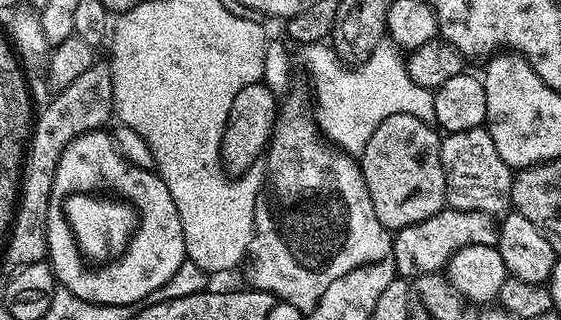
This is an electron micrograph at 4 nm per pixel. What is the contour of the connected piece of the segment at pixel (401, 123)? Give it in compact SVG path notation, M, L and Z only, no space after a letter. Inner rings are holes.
M391 114L371 134L371 142L359 154L361 173L367 182L367 194L371 194L371 206L375 206L375 218L390 230L406 228L415 222L423 222L446 207L445 175L441 161L441 141L438 129L433 124L424 124L411 114Z

